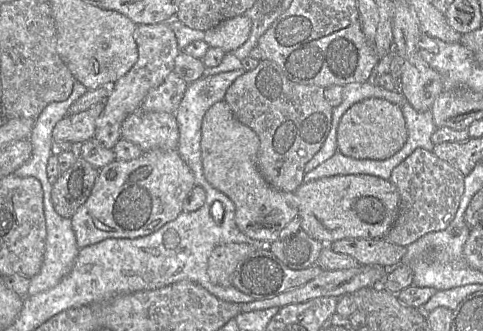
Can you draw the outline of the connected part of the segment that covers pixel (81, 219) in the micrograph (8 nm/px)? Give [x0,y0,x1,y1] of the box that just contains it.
[70,150,195,249]

